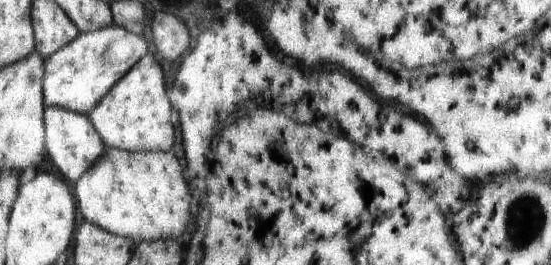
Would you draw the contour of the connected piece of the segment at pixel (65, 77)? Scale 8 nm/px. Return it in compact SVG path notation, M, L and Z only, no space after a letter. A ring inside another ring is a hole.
M115 23L102 29L78 34L68 45L43 60L42 89L46 106L86 114L148 52L144 36L129 32ZM112 47L112 61L106 59Z

